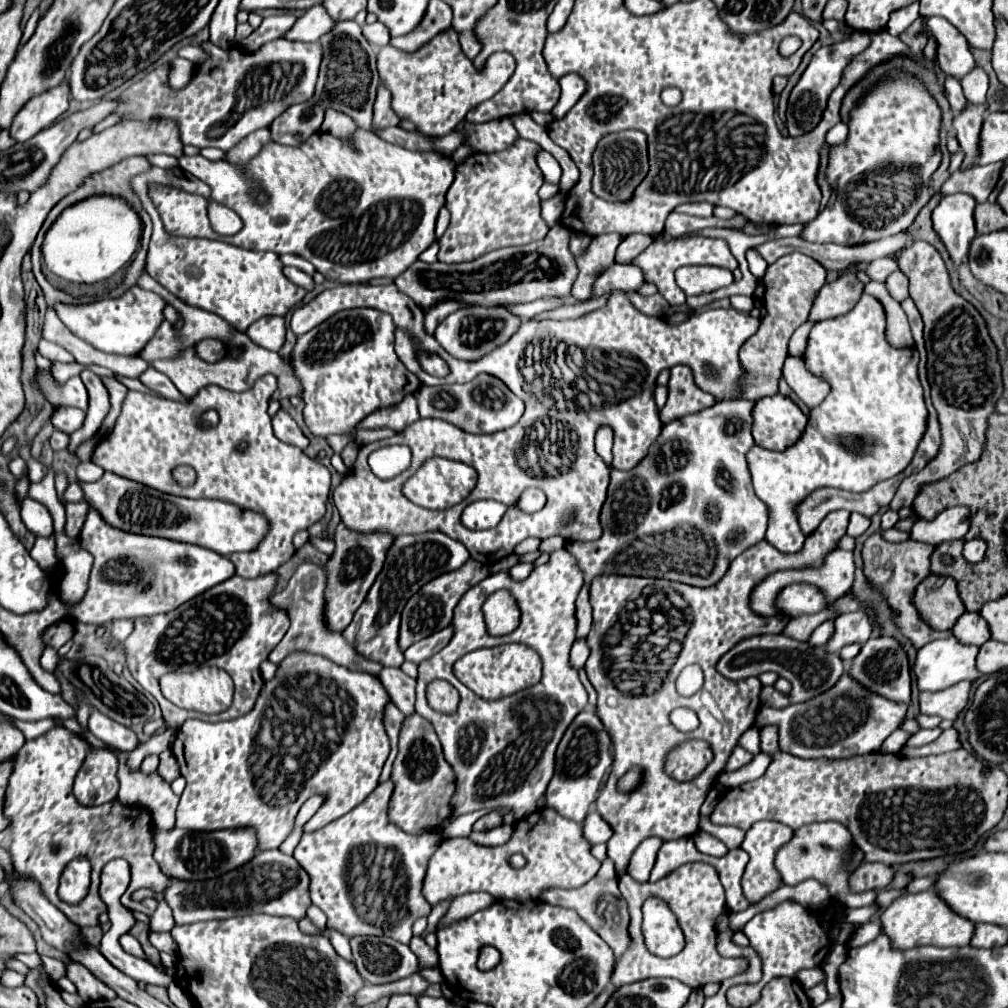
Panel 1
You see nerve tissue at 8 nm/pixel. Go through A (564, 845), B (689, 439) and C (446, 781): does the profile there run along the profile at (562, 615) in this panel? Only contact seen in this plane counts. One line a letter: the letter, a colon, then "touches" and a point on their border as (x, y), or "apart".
A: touches (528, 815)
B: touches (576, 562)
C: touches (444, 758)

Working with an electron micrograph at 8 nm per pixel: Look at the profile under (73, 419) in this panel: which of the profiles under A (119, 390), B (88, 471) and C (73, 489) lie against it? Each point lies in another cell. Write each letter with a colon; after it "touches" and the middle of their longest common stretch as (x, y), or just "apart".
A: apart
B: apart
C: apart

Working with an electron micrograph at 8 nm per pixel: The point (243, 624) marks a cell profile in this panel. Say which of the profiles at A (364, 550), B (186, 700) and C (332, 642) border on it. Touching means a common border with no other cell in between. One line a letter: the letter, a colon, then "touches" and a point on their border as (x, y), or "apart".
A: apart
B: touches (189, 669)
C: touches (287, 628)

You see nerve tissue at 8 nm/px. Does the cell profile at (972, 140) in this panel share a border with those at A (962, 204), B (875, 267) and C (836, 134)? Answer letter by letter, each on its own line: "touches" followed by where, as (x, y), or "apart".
A: apart
B: apart
C: apart

